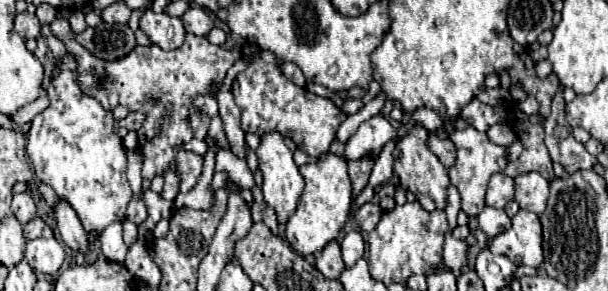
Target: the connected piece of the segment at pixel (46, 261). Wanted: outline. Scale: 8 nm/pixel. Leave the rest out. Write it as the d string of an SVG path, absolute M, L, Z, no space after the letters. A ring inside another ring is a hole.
M51 237L51 239L33 239L27 243L25 259L31 265L31 269L47 275L55 275L65 259L65 249L61 243Z

